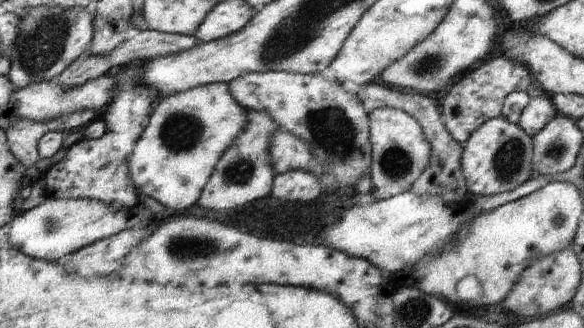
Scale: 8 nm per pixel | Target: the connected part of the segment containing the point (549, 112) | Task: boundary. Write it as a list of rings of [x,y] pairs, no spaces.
[[[550,96],[532,98],[532,101],[526,105],[522,115],[520,115],[518,127],[521,127],[530,137],[534,137],[557,114],[558,111]]]

